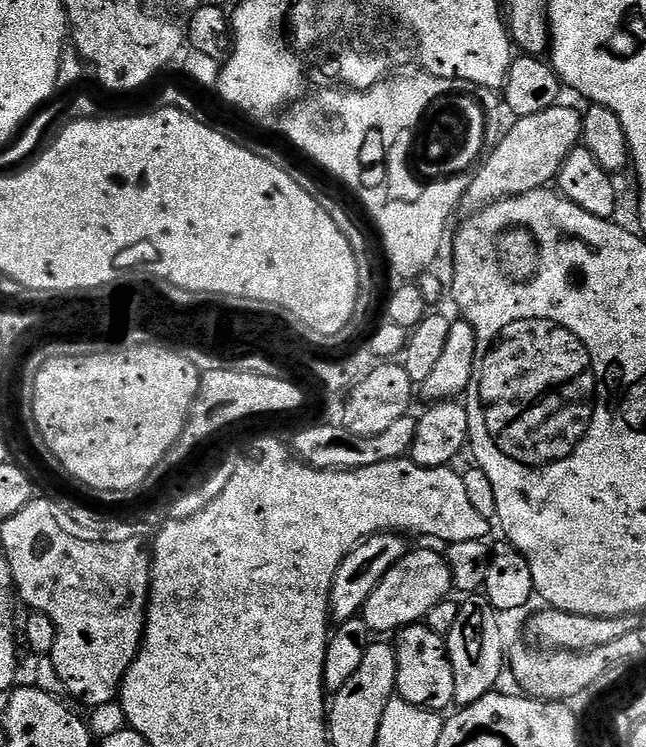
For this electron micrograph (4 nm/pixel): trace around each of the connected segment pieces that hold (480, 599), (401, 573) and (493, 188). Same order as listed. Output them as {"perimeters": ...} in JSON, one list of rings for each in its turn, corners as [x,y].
{"perimeters":[[[[472,594],[468,601],[460,604],[458,622],[446,637],[448,657],[454,670],[454,701],[467,706],[478,702],[497,687],[500,675],[506,672],[506,648],[504,652],[504,632],[500,629],[501,613],[483,594]]],[[[428,548],[410,550],[390,569],[378,582],[374,594],[366,602],[362,619],[366,622],[369,633],[399,633],[401,628],[409,624],[421,623],[438,606],[438,602],[449,599],[452,587],[452,571],[447,559]]],[[[564,107],[542,110],[542,114],[521,116],[515,121],[516,125],[497,142],[496,149],[483,157],[482,163],[475,169],[476,177],[468,180],[462,201],[465,213],[471,214],[507,196],[521,196],[530,190],[538,190],[551,185],[559,177],[560,167],[572,149],[581,143],[584,130],[581,113]]]]}

